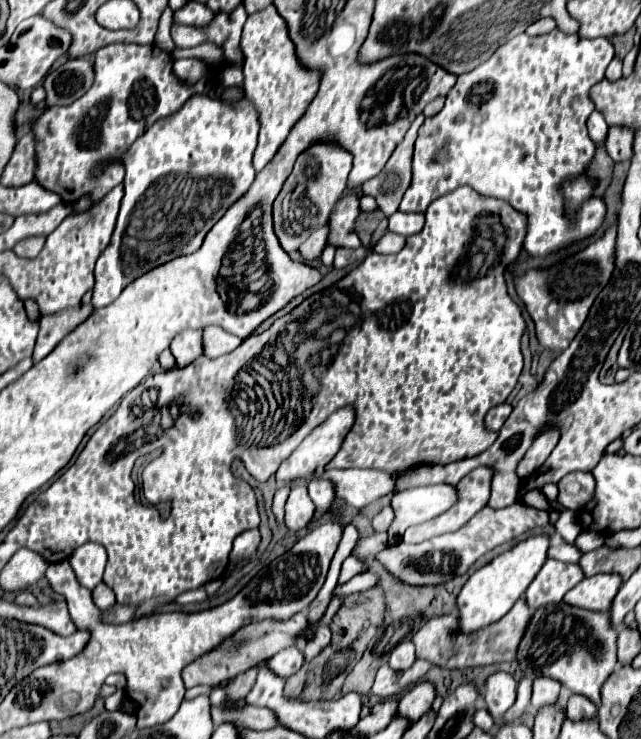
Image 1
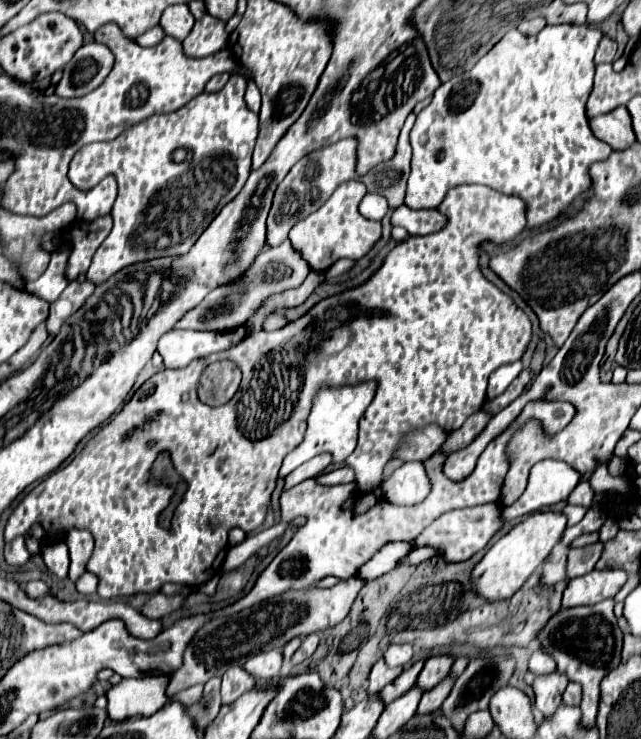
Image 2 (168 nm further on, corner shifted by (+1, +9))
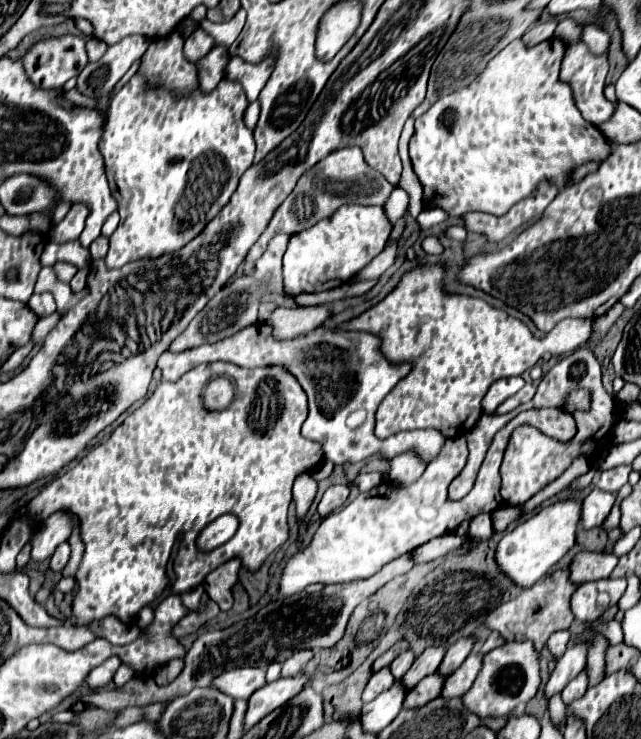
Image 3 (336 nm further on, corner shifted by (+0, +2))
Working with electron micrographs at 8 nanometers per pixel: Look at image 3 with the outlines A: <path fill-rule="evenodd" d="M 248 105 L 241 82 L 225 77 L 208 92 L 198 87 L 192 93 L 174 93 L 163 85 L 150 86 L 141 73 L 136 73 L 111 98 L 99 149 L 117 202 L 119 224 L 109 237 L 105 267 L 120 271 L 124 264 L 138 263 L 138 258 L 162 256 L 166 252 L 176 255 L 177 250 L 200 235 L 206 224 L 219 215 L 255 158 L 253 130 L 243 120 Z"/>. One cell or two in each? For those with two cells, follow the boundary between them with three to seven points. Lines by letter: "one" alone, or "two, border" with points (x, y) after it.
A: one

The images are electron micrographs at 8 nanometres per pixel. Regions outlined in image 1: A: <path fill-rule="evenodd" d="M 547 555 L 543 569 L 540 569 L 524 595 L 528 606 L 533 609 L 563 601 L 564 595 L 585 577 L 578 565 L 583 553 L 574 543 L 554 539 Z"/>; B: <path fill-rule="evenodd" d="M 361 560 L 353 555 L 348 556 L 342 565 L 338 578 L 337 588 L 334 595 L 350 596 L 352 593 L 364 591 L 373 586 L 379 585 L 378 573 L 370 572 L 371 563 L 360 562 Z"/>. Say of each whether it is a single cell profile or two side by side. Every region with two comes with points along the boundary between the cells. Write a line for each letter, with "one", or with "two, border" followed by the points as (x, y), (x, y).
A: two, border (548, 557), (563, 561), (577, 565)
B: two, border (368, 571), (354, 575), (337, 587)

